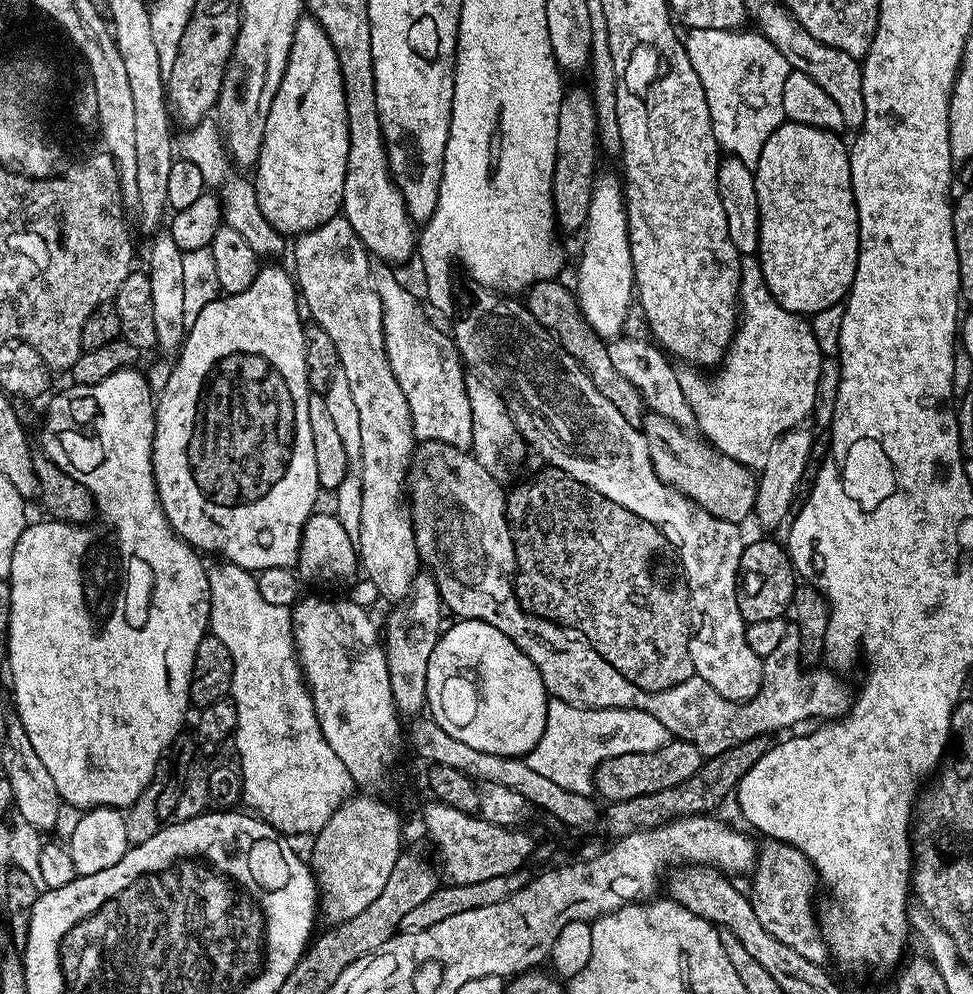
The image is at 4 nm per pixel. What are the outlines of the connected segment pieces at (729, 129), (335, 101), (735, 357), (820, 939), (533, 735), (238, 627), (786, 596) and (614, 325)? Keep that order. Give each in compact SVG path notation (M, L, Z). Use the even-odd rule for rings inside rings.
M688 28L683 41L690 54L690 62L694 70L698 70L698 78L706 90L706 106L710 106L714 138L727 155L737 156L742 162L754 166L762 154L762 146L766 146L766 138L770 138L770 134L785 123L782 90L790 69L786 58L782 58L780 51L759 30L744 31Z
M301 15L300 21L296 23L296 37L292 40L292 52L288 56L288 65L284 71L282 82L278 86L278 94L274 94L274 102L270 106L270 114L266 118L266 130L260 147L260 157L256 160L254 169L254 185L258 206L266 220L279 234L289 238L295 238L302 232L309 232L326 222L330 218L341 215L344 202L344 183L346 182L346 158L348 157L348 123L346 122L346 94L342 86L342 70L338 66L338 54L334 54L334 46L330 38L326 38L326 30L322 30L320 23L312 19L311 15Z
M745 256L740 261L739 307L742 311L738 316L736 334L722 363L713 371L717 372L713 376L707 376L704 373L707 371L684 362L676 368L676 377L696 419L699 435L721 455L728 456L747 468L759 470L764 467L776 439L791 428L801 427L813 415L822 353L824 356L836 356L840 350L844 304L826 306L826 310L815 313L813 320L816 321L811 328L804 321L807 319L803 315L786 310L772 297L764 284L759 259L756 256Z
M765 839L763 843L756 853L754 869L754 914L758 914L758 922L762 922L766 934L774 934L778 942L786 942L786 946L802 954L802 958L821 966L827 965L830 960L828 941L824 938L818 912L816 916L812 909L812 895L818 885L816 869L794 846L770 839Z
M457 619L441 631L440 641L430 654L430 666L426 670L427 711L450 738L466 742L473 750L499 756L527 757L546 730L549 695L542 682L542 674L526 658L526 654L502 630L481 620Z
M219 562L208 568L210 582L210 614L208 623L211 635L224 643L234 662L231 699L236 706L238 722L234 733L235 755L240 761L242 800L259 816L282 834L309 832L315 834L330 822L330 818L354 792L350 770L342 766L342 758L330 750L320 729L314 710L312 693L300 670L300 661L294 639L294 612L289 606L276 606L268 602L258 590L256 576L247 568Z
M756 540L753 544L752 541L745 543L744 553L740 559L740 582L738 585L740 593L738 606L742 610L745 625L783 617L792 607L794 590L797 586L798 573L794 565L792 565L792 559L788 557L783 543L775 544L772 540Z
M601 175L599 177L598 183L592 189L592 197L590 198L590 206L588 207L588 223L583 227L582 235L584 235L584 257L581 258L580 269L576 272L577 284L574 284L576 299L580 302L580 309L586 318L586 322L590 322L590 326L596 331L596 333L598 333L598 335L605 338L619 337L621 333L625 331L624 323L628 320L628 311L630 311L631 308L634 308L634 277L632 275L632 251L630 250L630 242L628 241L628 210L624 203L624 189L619 175Z

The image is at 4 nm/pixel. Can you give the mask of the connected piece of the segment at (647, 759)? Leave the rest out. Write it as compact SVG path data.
M669 739L662 750L650 750L638 754L618 754L596 768L594 785L605 796L605 801L629 800L642 794L654 794L658 790L666 790L666 786L678 786L678 782L686 782L694 774L698 774L702 757L698 746L685 740Z

